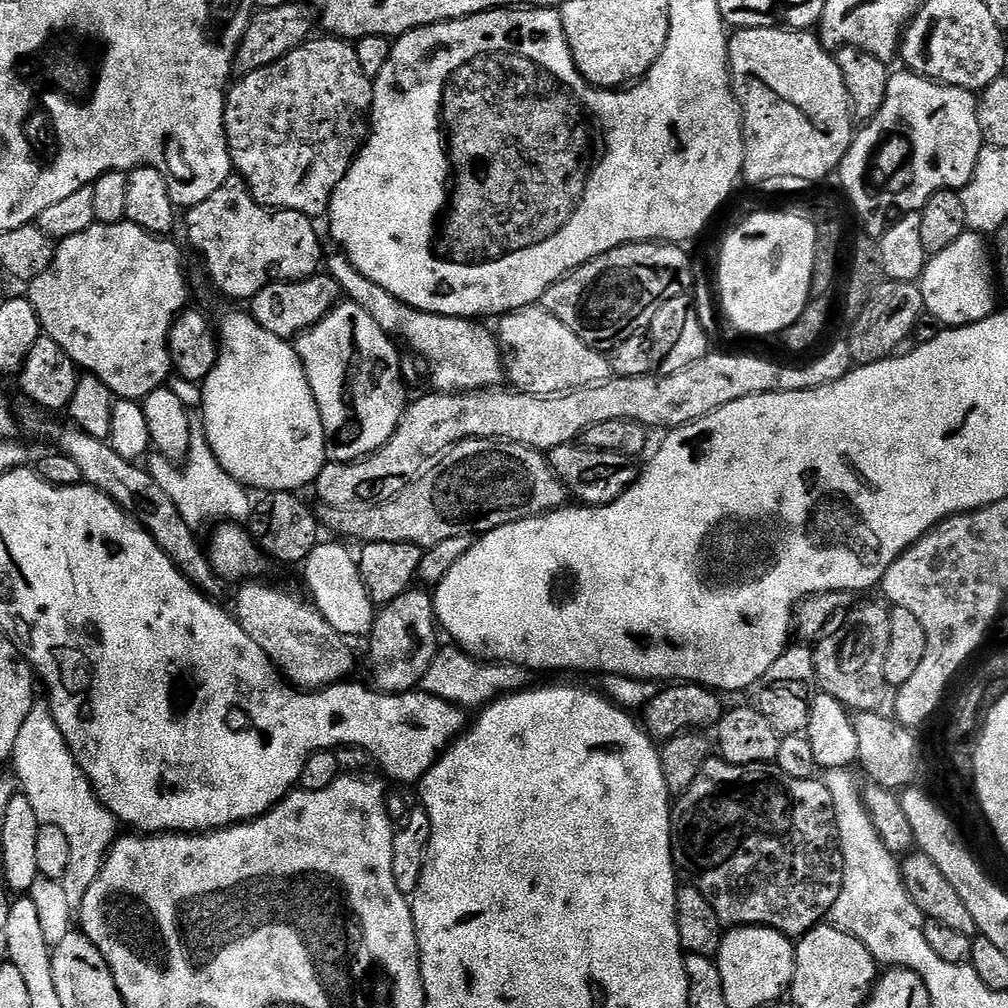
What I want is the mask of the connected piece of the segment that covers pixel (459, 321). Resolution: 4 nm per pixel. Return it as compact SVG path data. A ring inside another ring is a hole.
M336 250L332 257L326 260L327 275L334 278L334 282L338 282L341 293L351 303L362 306L362 310L366 310L366 314L370 314L370 318L374 318L374 322L378 322L378 326L382 326L382 330L391 334L397 341L405 340L408 348L412 352L417 352L422 359L428 363L428 376L432 379L432 384L437 393L440 394L459 394L461 392L478 392L481 390L492 390L497 387L499 380L505 379L504 362L497 337L488 328L483 328L483 323L477 322L472 318L462 316L439 316L433 312L423 312L417 308L411 308L410 305L402 303L398 298L394 298L394 294L390 294L386 290L382 290L382 286L378 286L378 282L370 282L370 278L366 278L366 274L362 274L354 267L343 251Z

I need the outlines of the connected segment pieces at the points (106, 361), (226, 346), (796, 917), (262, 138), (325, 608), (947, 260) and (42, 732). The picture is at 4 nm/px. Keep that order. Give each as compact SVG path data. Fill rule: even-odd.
M121 222L119 224L92 224L73 236L65 236L56 244L56 256L50 266L38 278L34 278L27 285L26 299L34 306L40 319L43 335L49 336L66 354L76 363L77 369L83 370L87 375L96 376L112 391L113 397L121 400L143 401L154 390L165 387L169 383L168 375L173 375L172 359L168 353L168 335L177 316L184 311L188 300L188 284L184 281L184 264L180 261L180 252L168 241L142 230L138 226Z
M247 311L232 312L218 324L216 365L202 381L204 388L204 436L218 462L239 484L265 492L295 492L315 485L328 460L328 436L310 390L304 363L289 341L270 334Z
M710 758L702 766L700 776L679 796L672 806L672 863L682 873L689 885L697 888L714 906L714 914L724 926L747 926L757 924L759 928L773 928L789 938L799 938L817 927L831 913L834 902L838 902L838 894L842 890L844 877L844 859L840 853L840 837L836 835L836 811L834 798L824 785L823 779L790 778L782 774L775 763L766 764L731 764L719 758Z
M309 38L307 42L300 44L290 54L286 54L278 62L274 62L262 70L243 73L239 77L240 81L237 84L235 81L227 89L224 101L224 129L228 139L232 167L238 173L240 179L248 185L248 191L265 208L281 212L301 212L303 216L311 216L313 218L323 217L327 213L328 202L332 199L338 182L342 182L342 178L346 178L353 160L360 153L361 148L364 147L364 141L368 139L373 85L373 81L366 74L362 74L362 66L358 63L358 54L349 41L343 38L316 39Z
M332 542L336 544L317 543L316 548L308 556L302 565L304 571L304 580L308 583L308 588L312 591L310 597L311 603L317 612L322 613L324 621L332 627L339 636L345 638L353 638L352 636L367 637L372 631L372 622L374 619L374 605L372 599L368 597L366 586L360 577L360 566L355 555L352 556L343 548L345 545L340 542Z
M966 230L946 250L939 252L925 263L924 271L919 278L920 293L924 299L924 310L929 316L936 319L940 326L948 328L961 328L974 322L982 322L987 316L997 311L996 292L998 293L998 280L994 275L994 260L990 255L990 244L983 235L977 231Z
M37 702L33 704L30 714L26 714L22 728L18 730L18 740L14 742L10 768L16 771L14 776L18 781L19 791L26 798L30 798L30 806L34 806L34 814L38 814L41 824L58 826L58 830L66 834L66 842L70 846L70 866L66 866L66 874L60 884L66 892L68 907L78 910L82 906L82 898L86 898L86 890L90 890L94 878L98 878L98 870L102 870L109 848L118 839L118 821L116 815L96 797L96 791L80 769L80 763L74 758L62 730L58 730L51 704Z

